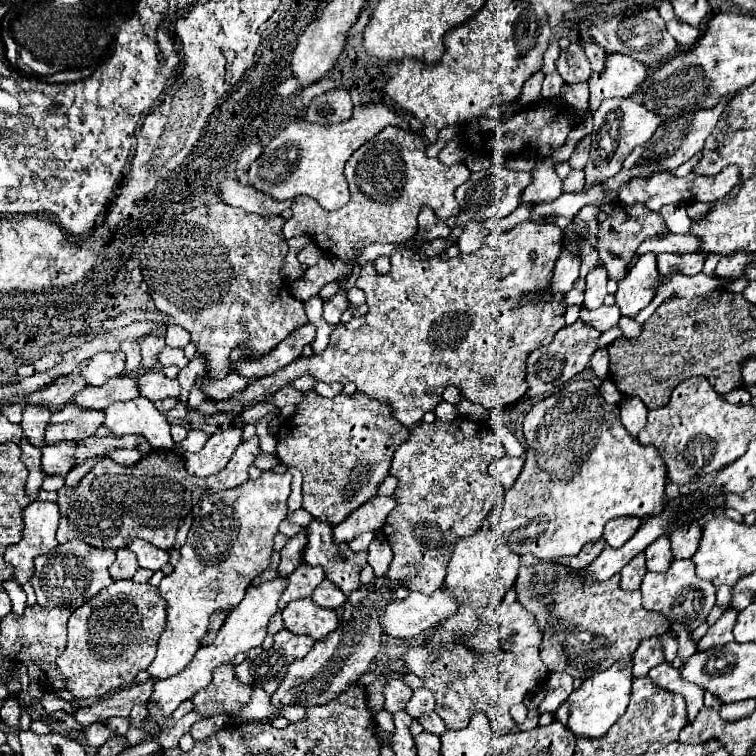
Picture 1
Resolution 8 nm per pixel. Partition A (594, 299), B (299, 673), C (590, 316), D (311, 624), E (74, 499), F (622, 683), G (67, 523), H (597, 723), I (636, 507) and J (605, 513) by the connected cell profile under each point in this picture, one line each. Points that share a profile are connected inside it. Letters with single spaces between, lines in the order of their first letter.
A
B
C
D
E G
F H
I J

